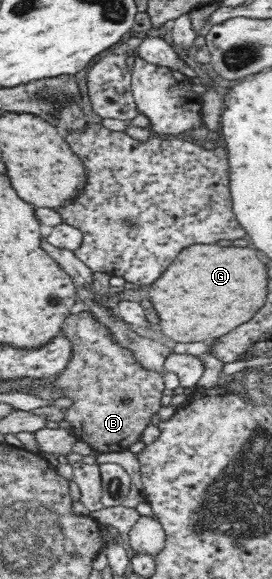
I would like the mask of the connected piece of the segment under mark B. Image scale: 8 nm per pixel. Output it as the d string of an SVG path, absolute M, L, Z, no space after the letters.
M84 310L79 314L70 314L61 327L64 338L68 338L71 344L71 360L67 363L64 371L50 381L53 390L60 392L60 395L53 399L68 398L71 405L60 408L63 418L70 423L70 432L79 441L86 442L90 448L98 453L122 452L130 450L131 446L138 441L142 441L145 429L152 425L152 417L156 415L164 390L164 379L159 373L150 371L136 359L132 351L120 346L110 333L108 327L95 320L94 314L90 310Z

